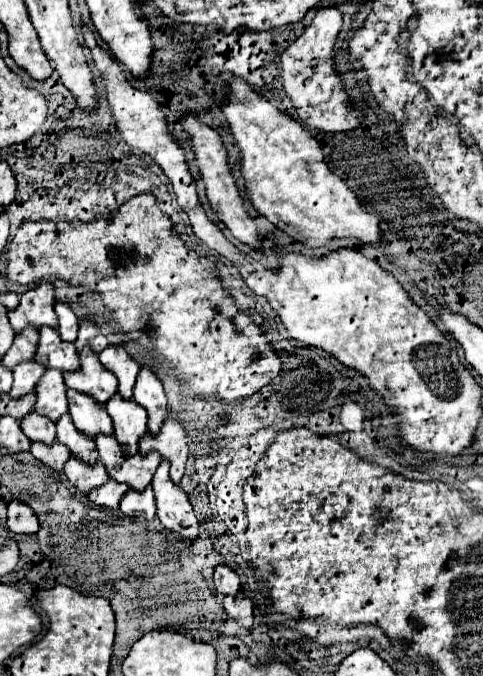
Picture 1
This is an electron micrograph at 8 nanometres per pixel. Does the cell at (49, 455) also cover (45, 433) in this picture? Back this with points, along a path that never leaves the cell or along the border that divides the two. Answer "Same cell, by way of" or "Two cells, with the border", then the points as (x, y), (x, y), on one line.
Two cells, with the border (32, 443), (38, 442), (42, 445), (52, 446), (56, 441)

